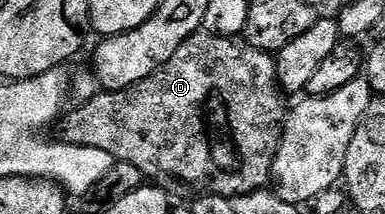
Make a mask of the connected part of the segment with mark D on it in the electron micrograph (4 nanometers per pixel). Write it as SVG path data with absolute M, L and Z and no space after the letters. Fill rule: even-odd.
M201 30L182 42L174 58L150 78L122 90L97 93L73 112L63 113L58 124L63 143L106 150L113 161L138 166L145 178L165 190L185 188L191 194L209 192L235 198L269 187L286 119L273 53L258 50L242 38L212 36Z

